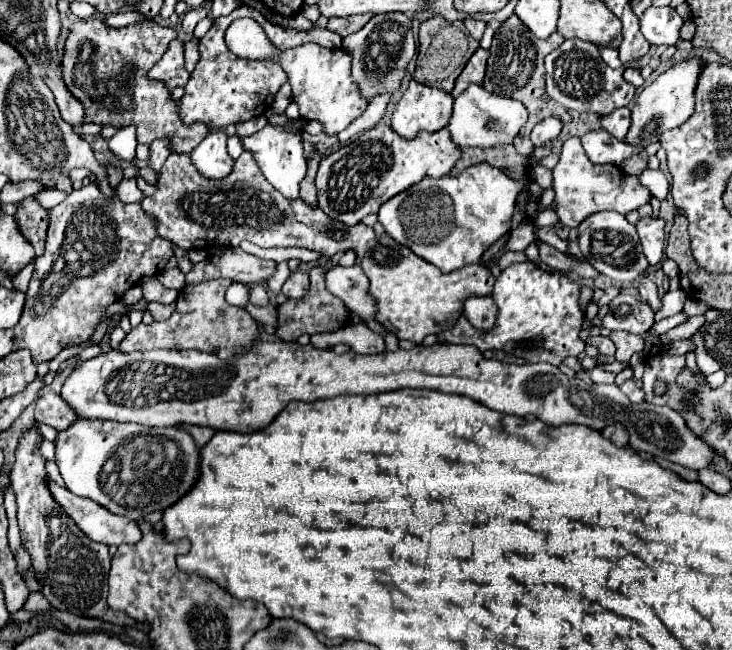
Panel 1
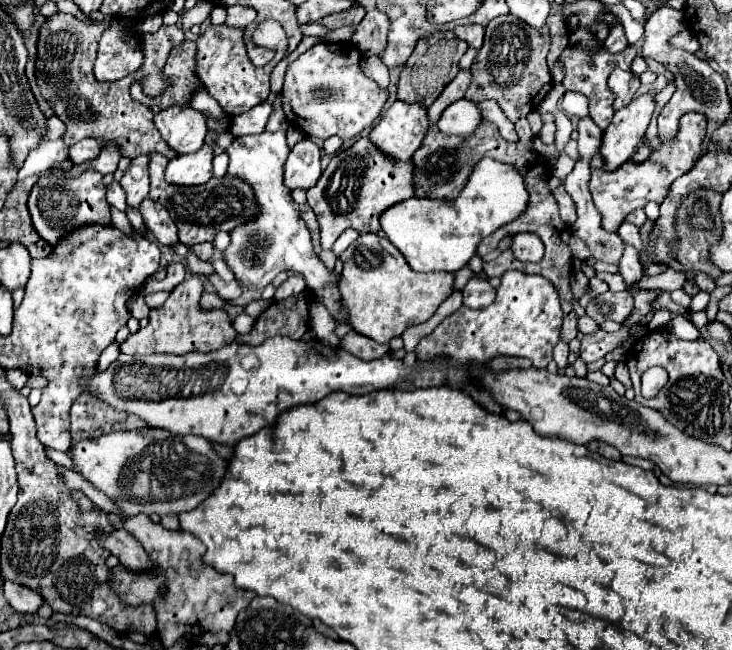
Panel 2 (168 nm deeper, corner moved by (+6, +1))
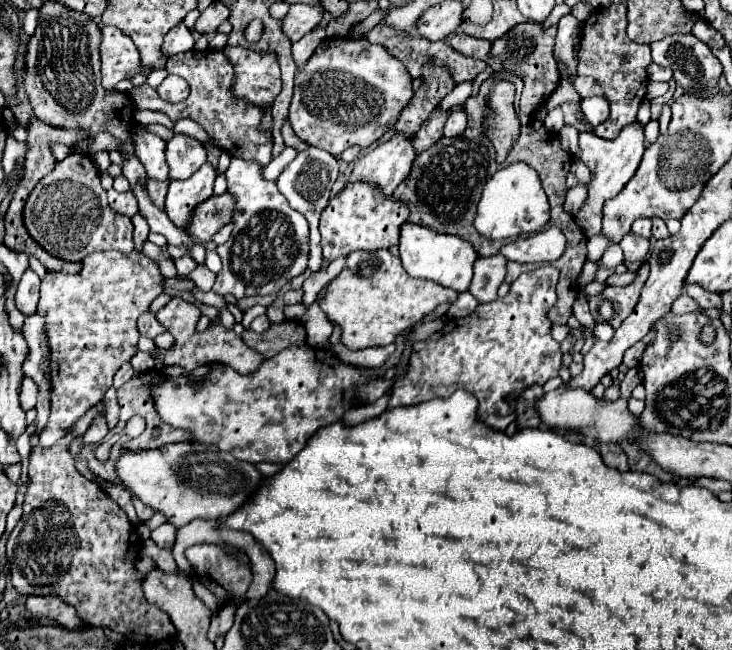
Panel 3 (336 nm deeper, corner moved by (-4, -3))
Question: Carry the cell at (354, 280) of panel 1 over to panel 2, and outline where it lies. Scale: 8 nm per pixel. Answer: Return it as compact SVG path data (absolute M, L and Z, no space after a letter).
M264 131L260 135L236 137L234 143L226 149L226 153L230 155L226 175L236 175L250 183L262 207L258 219L230 233L232 245L228 247L228 253L224 253L226 265L234 271L236 279L250 289L264 289L280 271L300 273L306 279L308 287L314 291L326 289L330 285L338 287L342 275L334 269L328 269L314 253L310 233L300 219L300 211L290 195L290 189L284 185L284 163L288 159L288 151L290 147L286 143L284 131Z

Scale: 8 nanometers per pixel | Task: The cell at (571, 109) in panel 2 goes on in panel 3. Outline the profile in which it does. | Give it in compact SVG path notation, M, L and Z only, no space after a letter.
M562 75L560 85L558 85L558 89L554 91L554 95L550 95L550 99L546 101L546 103L548 103L546 107L548 107L548 111L552 111L556 105L562 105L562 103L566 103L566 101L578 103L578 101L580 101L580 95L574 91L572 81L568 81L568 75Z

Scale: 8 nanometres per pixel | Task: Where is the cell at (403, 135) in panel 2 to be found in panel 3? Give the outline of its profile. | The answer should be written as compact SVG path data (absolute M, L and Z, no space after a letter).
M394 135L388 143L380 143L354 165L348 183L368 183L380 189L384 197L390 197L410 173L414 159L412 141L404 135Z

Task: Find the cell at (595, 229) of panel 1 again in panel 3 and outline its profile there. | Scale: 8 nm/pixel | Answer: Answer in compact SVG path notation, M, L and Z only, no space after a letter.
M600 95L582 99L580 107L582 107L582 111L584 111L586 121L588 121L592 127L600 125L600 123L606 121L608 115L610 115L610 103L608 103L604 97L600 97Z

